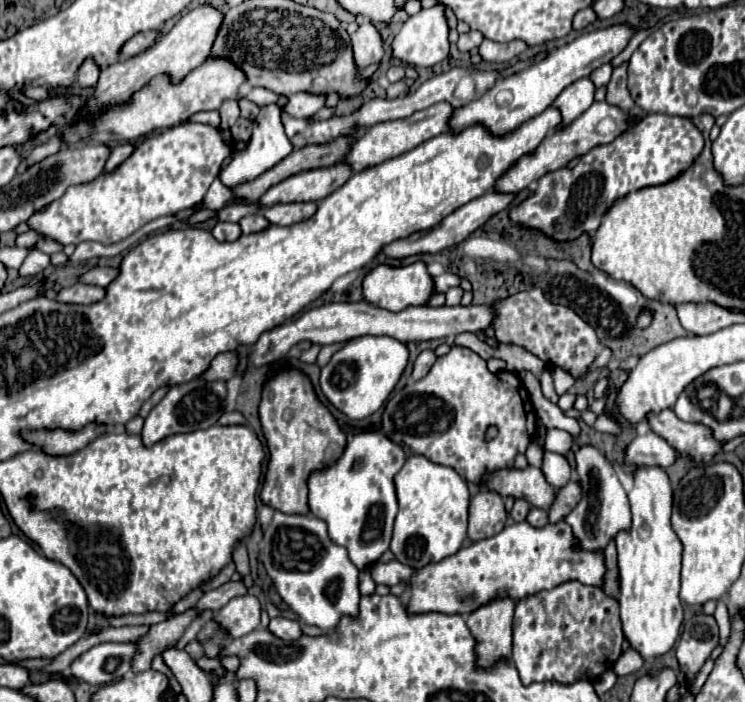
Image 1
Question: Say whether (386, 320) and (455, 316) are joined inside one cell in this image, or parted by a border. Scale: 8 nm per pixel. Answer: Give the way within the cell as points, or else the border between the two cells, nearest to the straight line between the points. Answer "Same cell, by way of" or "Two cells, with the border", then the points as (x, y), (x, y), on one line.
Same cell, by way of (422, 316)

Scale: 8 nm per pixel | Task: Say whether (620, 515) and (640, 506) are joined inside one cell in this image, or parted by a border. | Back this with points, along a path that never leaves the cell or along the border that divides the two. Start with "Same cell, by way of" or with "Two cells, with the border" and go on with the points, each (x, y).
Two cells, with the border (615, 540), (616, 536), (621, 531), (628, 531), (632, 527), (632, 513), (630, 510), (628, 493)

